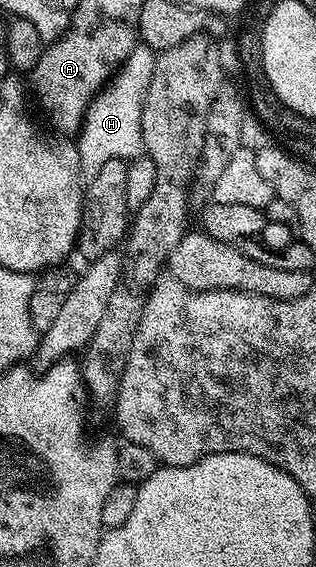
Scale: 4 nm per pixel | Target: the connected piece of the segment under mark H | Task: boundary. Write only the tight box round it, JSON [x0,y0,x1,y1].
[77,45,156,179]

